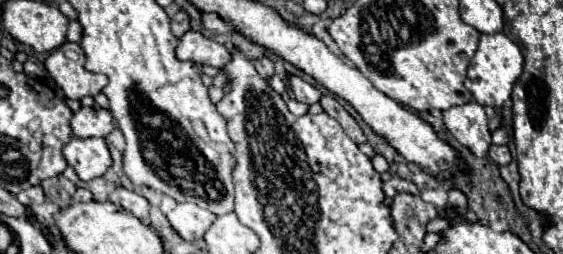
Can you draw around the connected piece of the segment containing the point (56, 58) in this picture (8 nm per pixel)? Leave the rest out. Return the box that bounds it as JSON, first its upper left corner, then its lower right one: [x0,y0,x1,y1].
[44,41,108,99]

